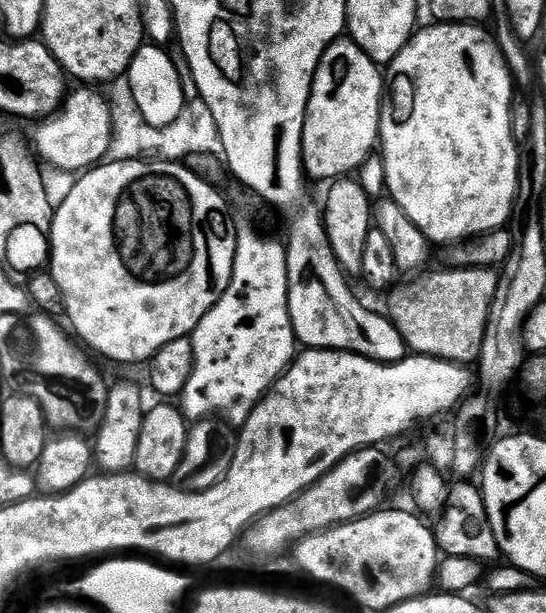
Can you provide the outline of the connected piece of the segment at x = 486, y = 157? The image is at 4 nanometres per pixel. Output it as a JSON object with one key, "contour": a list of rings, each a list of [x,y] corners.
{"contour":[[[477,24],[432,25],[426,30],[424,28],[418,29],[411,41],[403,48],[403,52],[399,52],[399,56],[395,56],[395,60],[388,63],[387,100],[382,101],[381,104],[379,154],[384,158],[387,168],[385,189],[388,197],[393,198],[395,204],[399,204],[399,208],[403,208],[403,212],[407,212],[407,216],[411,216],[411,224],[419,227],[423,236],[429,239],[430,243],[449,242],[448,244],[456,244],[483,234],[491,234],[494,230],[502,229],[512,219],[513,205],[517,199],[517,185],[519,184],[519,164],[521,163],[519,144],[511,132],[515,83],[504,56],[501,54],[497,39],[488,29],[485,31],[485,28]]]}

